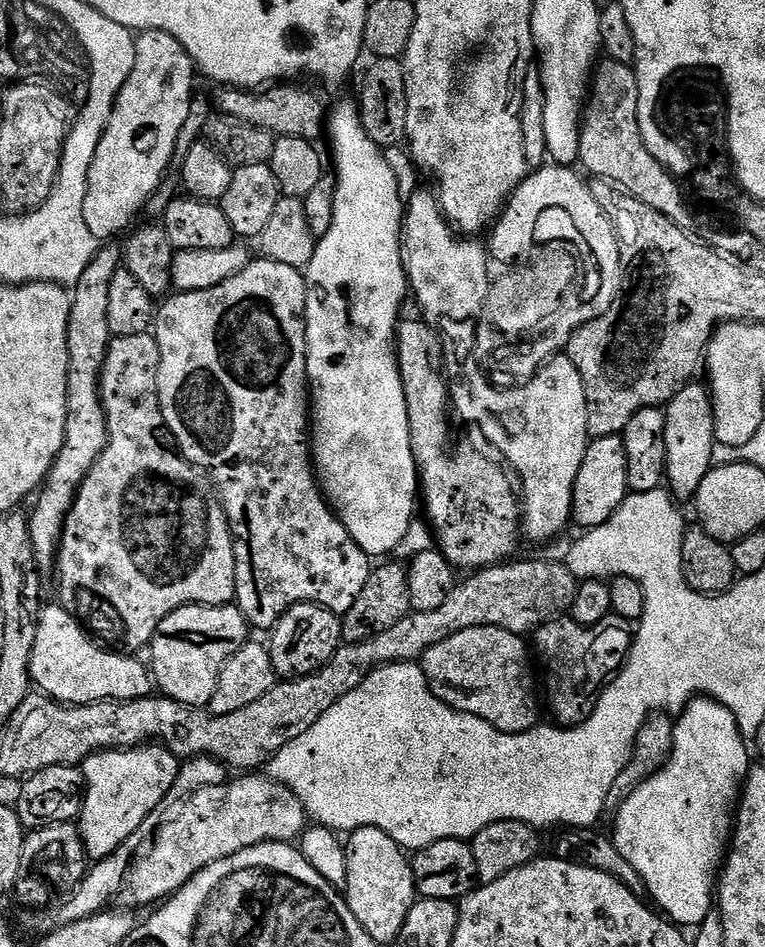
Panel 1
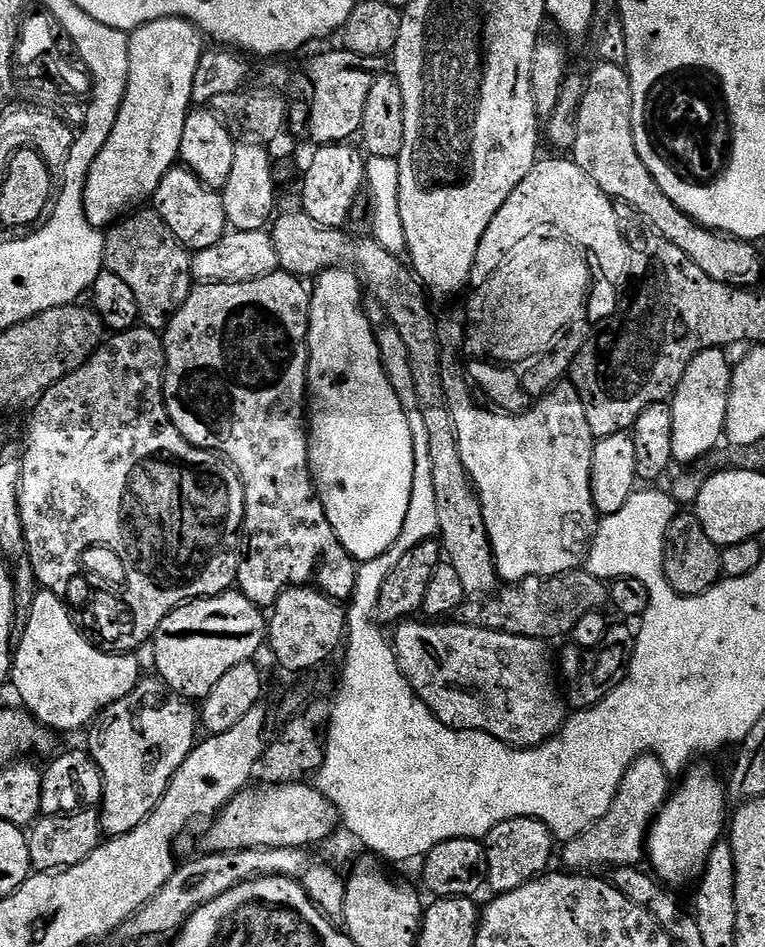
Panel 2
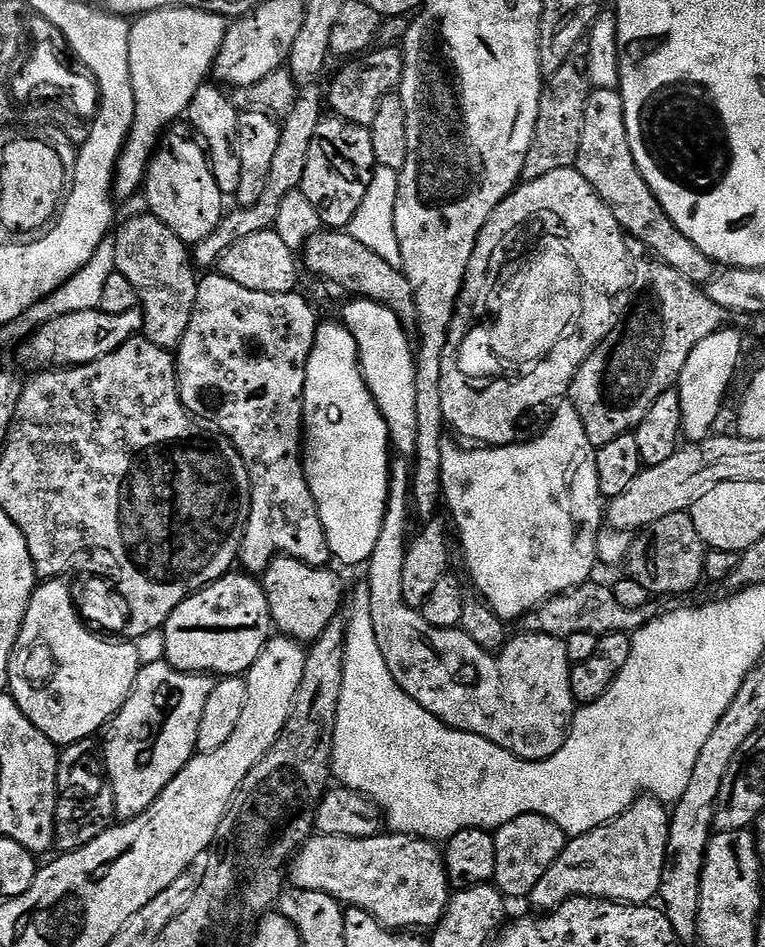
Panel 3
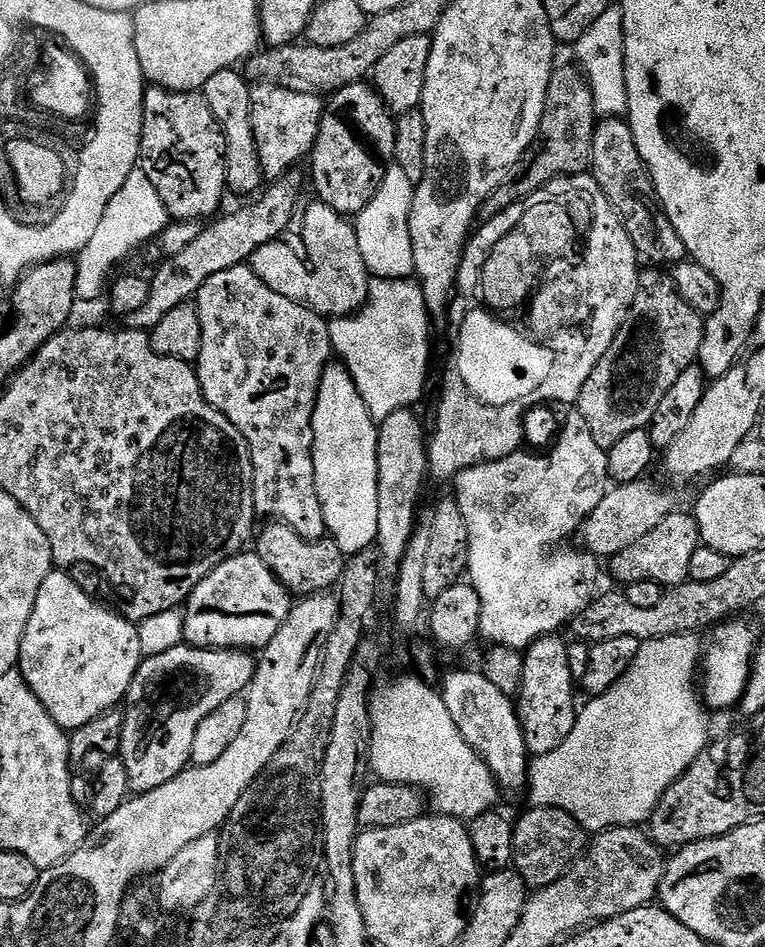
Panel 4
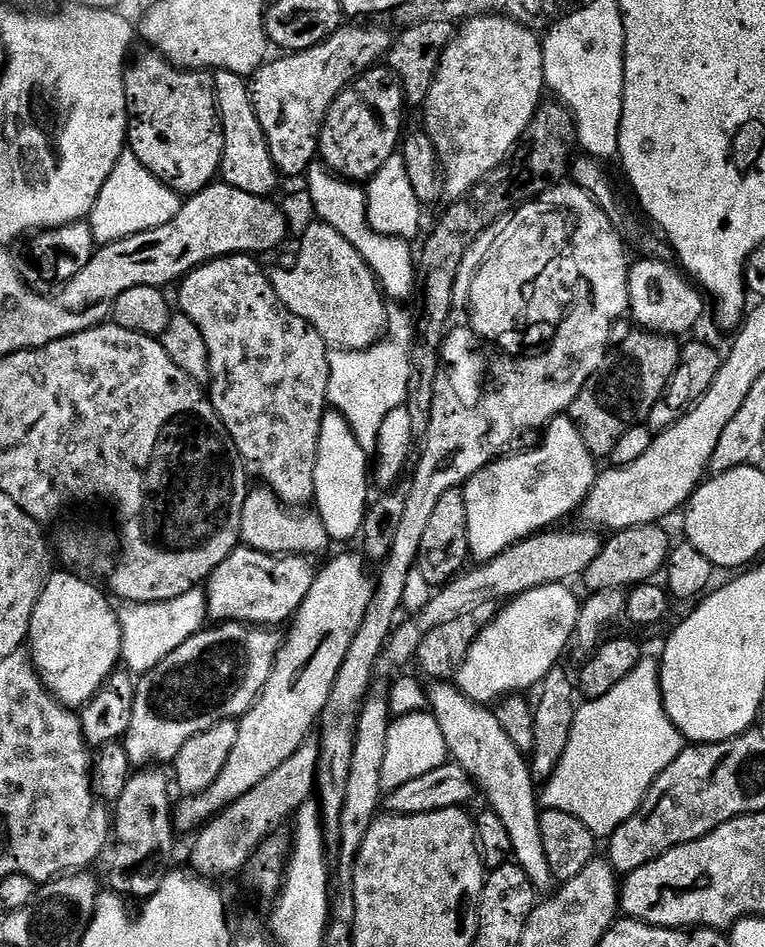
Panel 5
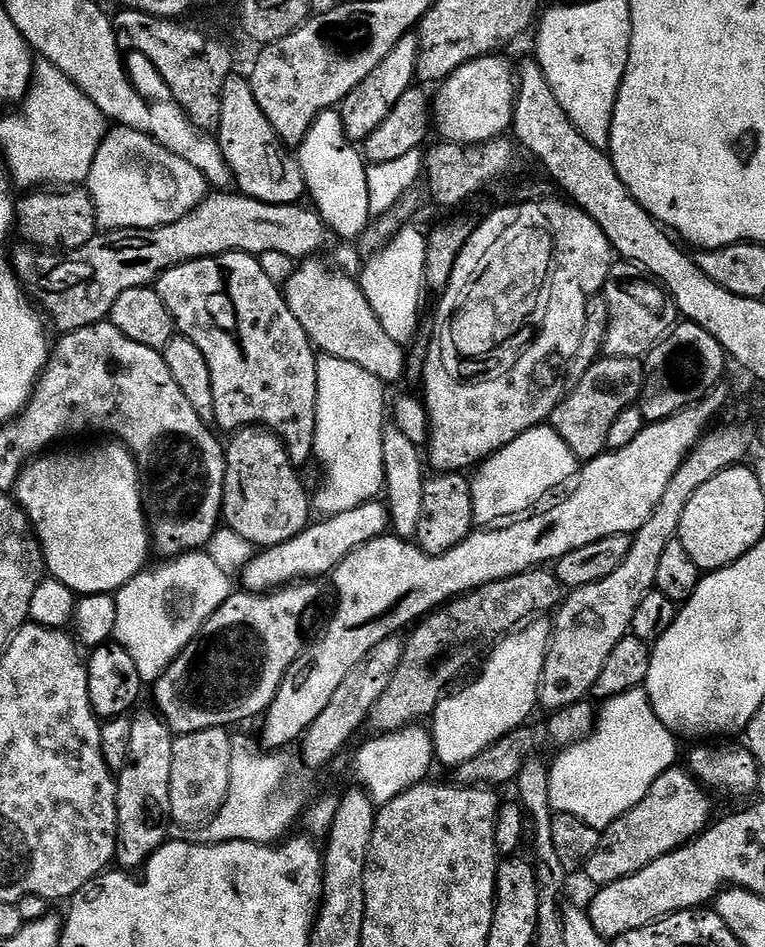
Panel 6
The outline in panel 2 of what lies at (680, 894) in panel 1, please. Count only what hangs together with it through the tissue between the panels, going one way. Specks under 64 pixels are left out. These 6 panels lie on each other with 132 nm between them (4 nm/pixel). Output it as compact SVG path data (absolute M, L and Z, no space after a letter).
M704 764L697 768L692 766L683 773L682 779L680 789L669 795L652 823L646 845L647 859L652 859L651 871L668 886L688 884L692 879L693 883L703 873L708 856L714 846L721 843L723 836L720 835L723 832L725 835L726 821L730 816L725 781L716 777L714 769Z

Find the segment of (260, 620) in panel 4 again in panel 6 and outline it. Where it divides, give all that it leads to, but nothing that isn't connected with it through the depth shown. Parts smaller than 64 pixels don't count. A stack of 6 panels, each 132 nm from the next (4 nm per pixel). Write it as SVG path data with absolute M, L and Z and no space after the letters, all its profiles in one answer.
M379 499L366 502L362 506L354 506L354 510L342 510L337 516L326 516L309 523L303 532L298 533L290 542L282 542L273 548L257 551L252 561L245 566L242 573L243 591L267 594L275 592L289 584L307 581L309 578L324 578L327 574L335 573L336 567L346 559L358 546L370 542L374 538L385 535L390 528L389 510Z

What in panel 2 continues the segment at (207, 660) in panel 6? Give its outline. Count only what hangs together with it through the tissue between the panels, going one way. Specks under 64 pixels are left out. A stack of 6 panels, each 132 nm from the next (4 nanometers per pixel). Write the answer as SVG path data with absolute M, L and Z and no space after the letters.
M168 694L164 704L156 696L148 700L145 708L136 708L129 716L120 716L90 747L90 755L102 774L102 798L98 805L100 827L105 837L124 836L148 817L166 794L172 776L186 762L198 743L198 708L193 701L175 694Z

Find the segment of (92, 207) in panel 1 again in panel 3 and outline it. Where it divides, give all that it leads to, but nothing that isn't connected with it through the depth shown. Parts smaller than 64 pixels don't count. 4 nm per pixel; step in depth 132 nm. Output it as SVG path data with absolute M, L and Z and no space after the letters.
M159 8L156 12L145 12L131 21L128 29L128 57L130 74L134 90L134 122L128 135L128 141L120 151L116 163L116 174L112 178L112 187L117 201L127 202L143 189L144 176L148 173L148 164L156 153L165 132L171 129L187 113L194 94L209 79L212 64L218 50L224 44L224 35L228 32L225 17L213 12L203 12L200 8Z

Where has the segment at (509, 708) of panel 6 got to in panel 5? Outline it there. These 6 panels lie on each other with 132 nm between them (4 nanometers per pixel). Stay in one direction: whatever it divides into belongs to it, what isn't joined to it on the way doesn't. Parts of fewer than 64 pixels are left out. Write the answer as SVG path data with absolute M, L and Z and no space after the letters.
M564 582L547 584L524 592L521 596L513 596L510 602L505 603L502 611L480 632L474 646L470 646L466 662L456 673L454 680L461 691L477 703L488 706L492 704L491 700L500 702L513 694L527 693L527 688L535 689L543 684L546 674L550 674L554 665L561 663L560 655L567 650L568 643L573 643L576 635L582 600L568 588L571 587Z

